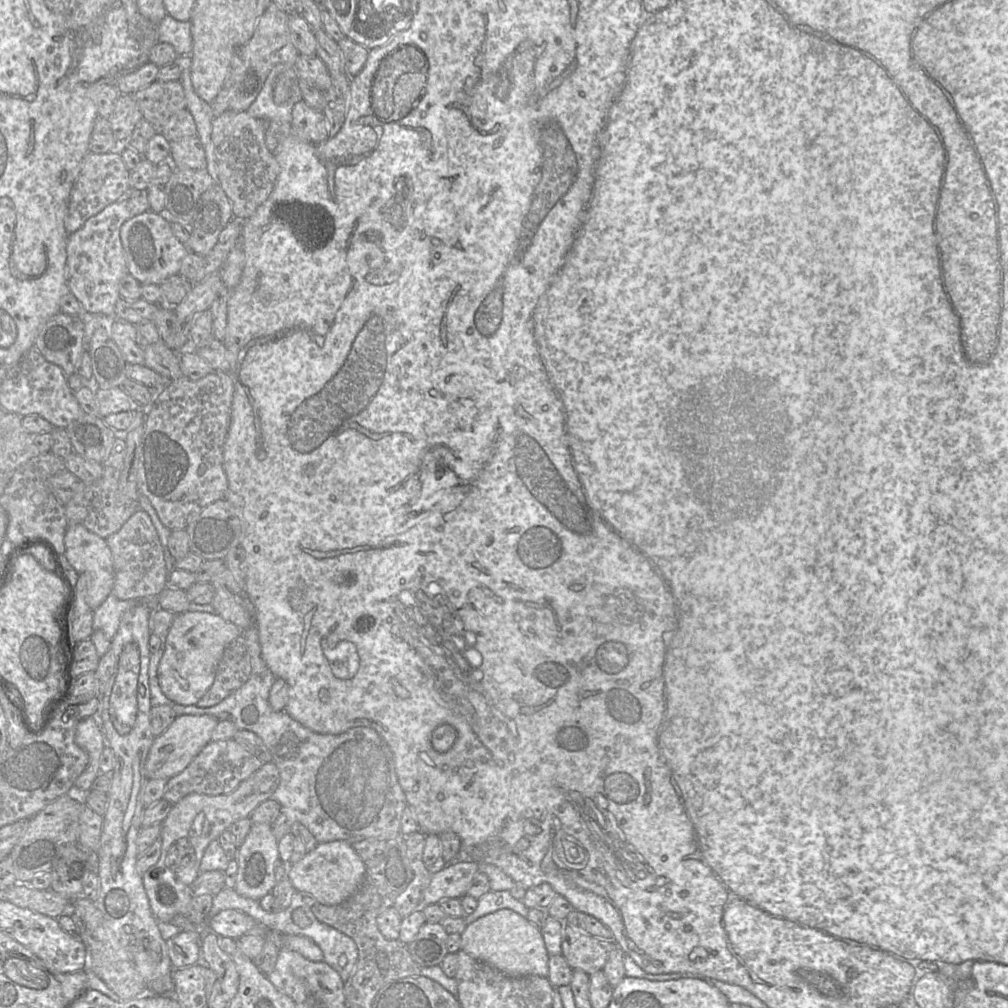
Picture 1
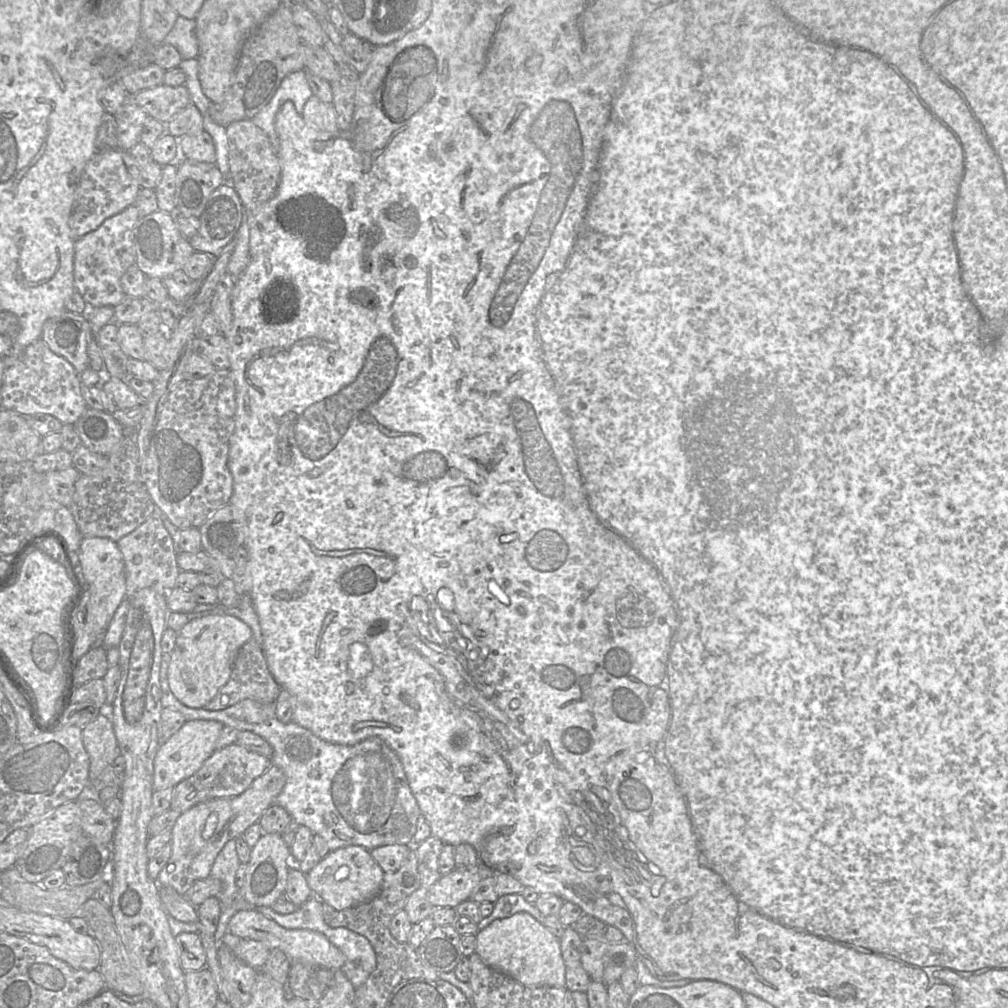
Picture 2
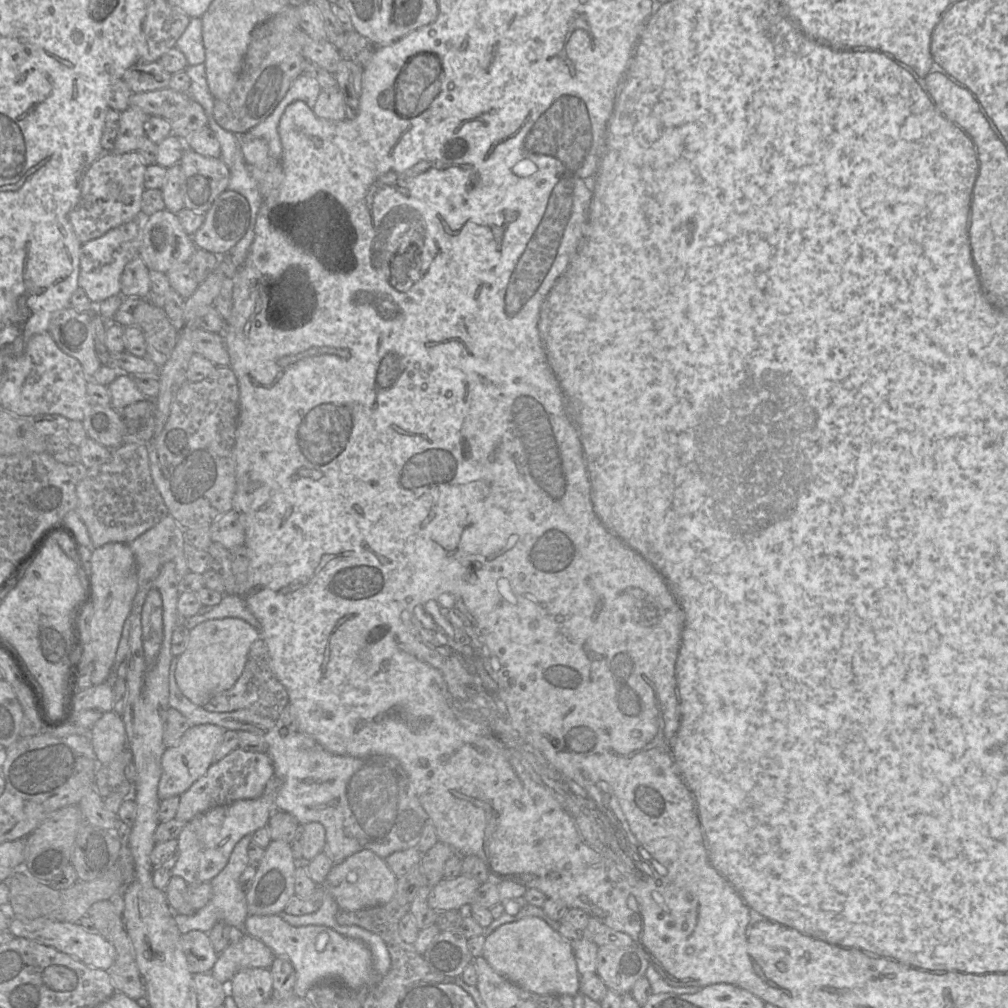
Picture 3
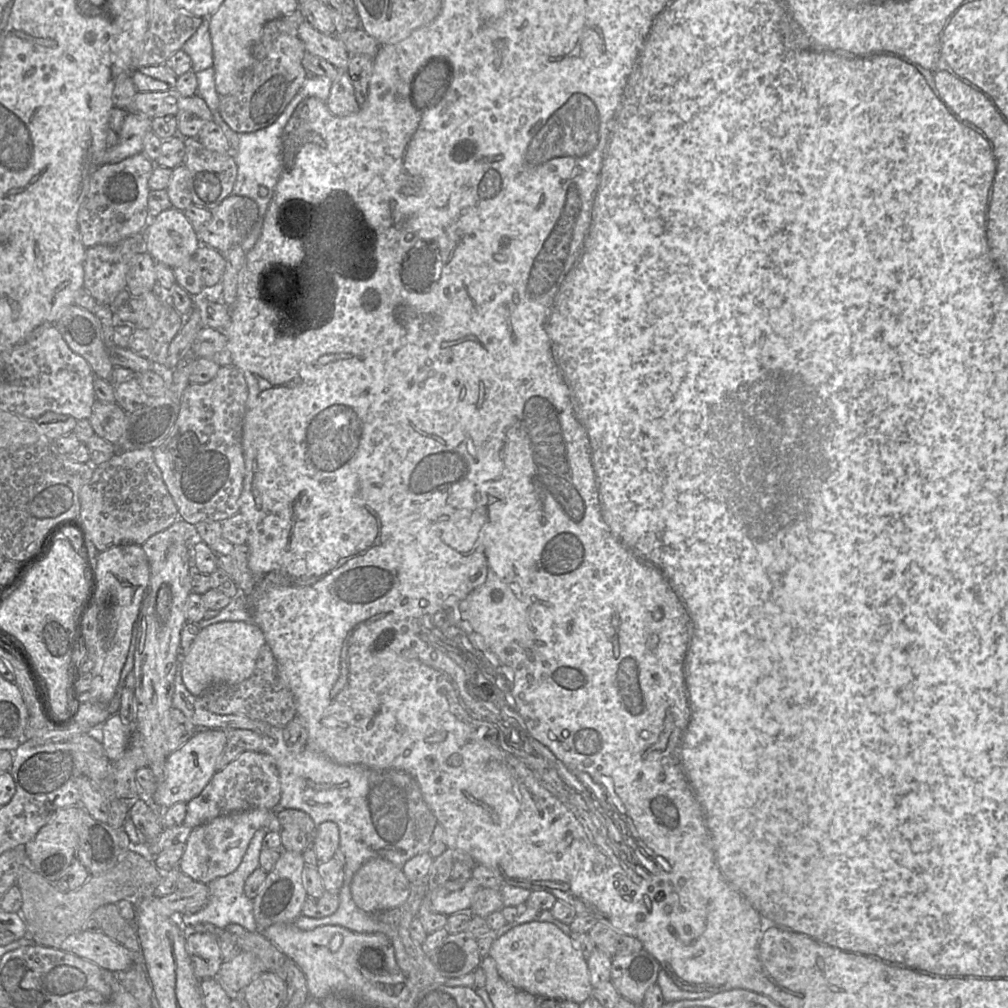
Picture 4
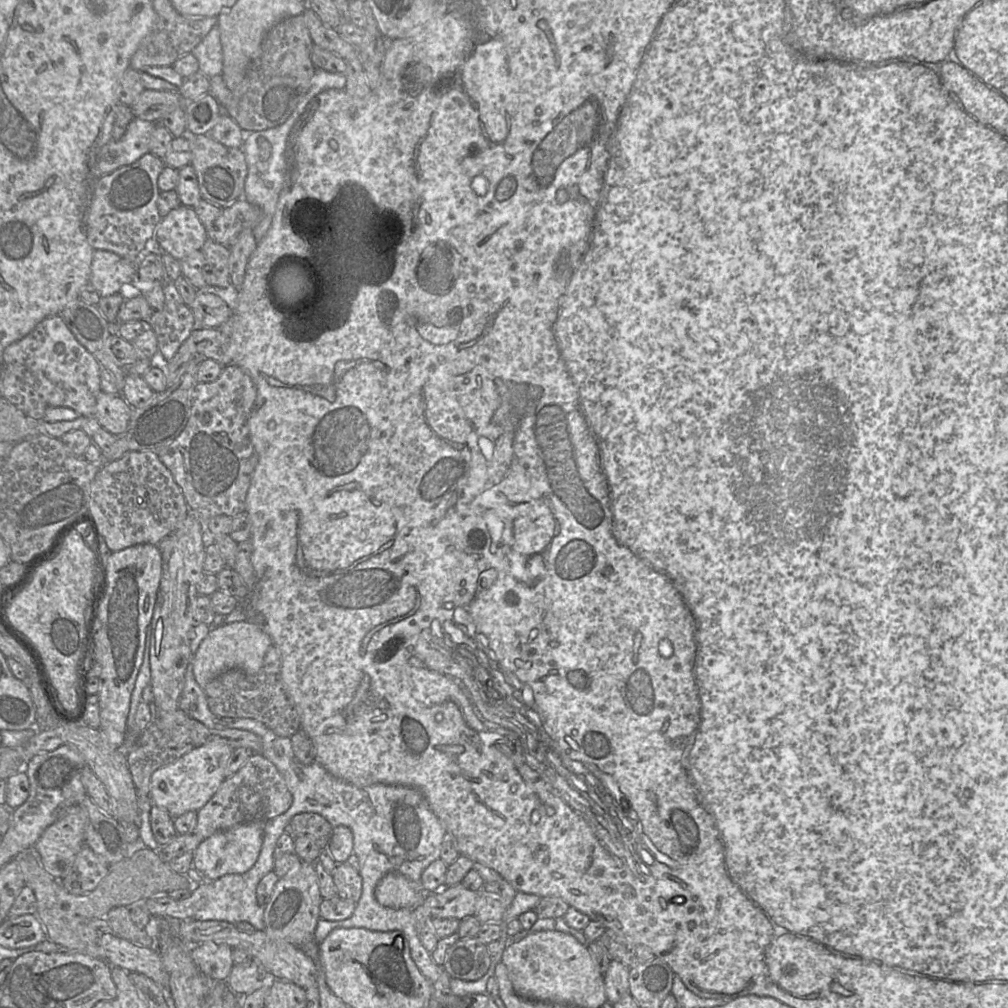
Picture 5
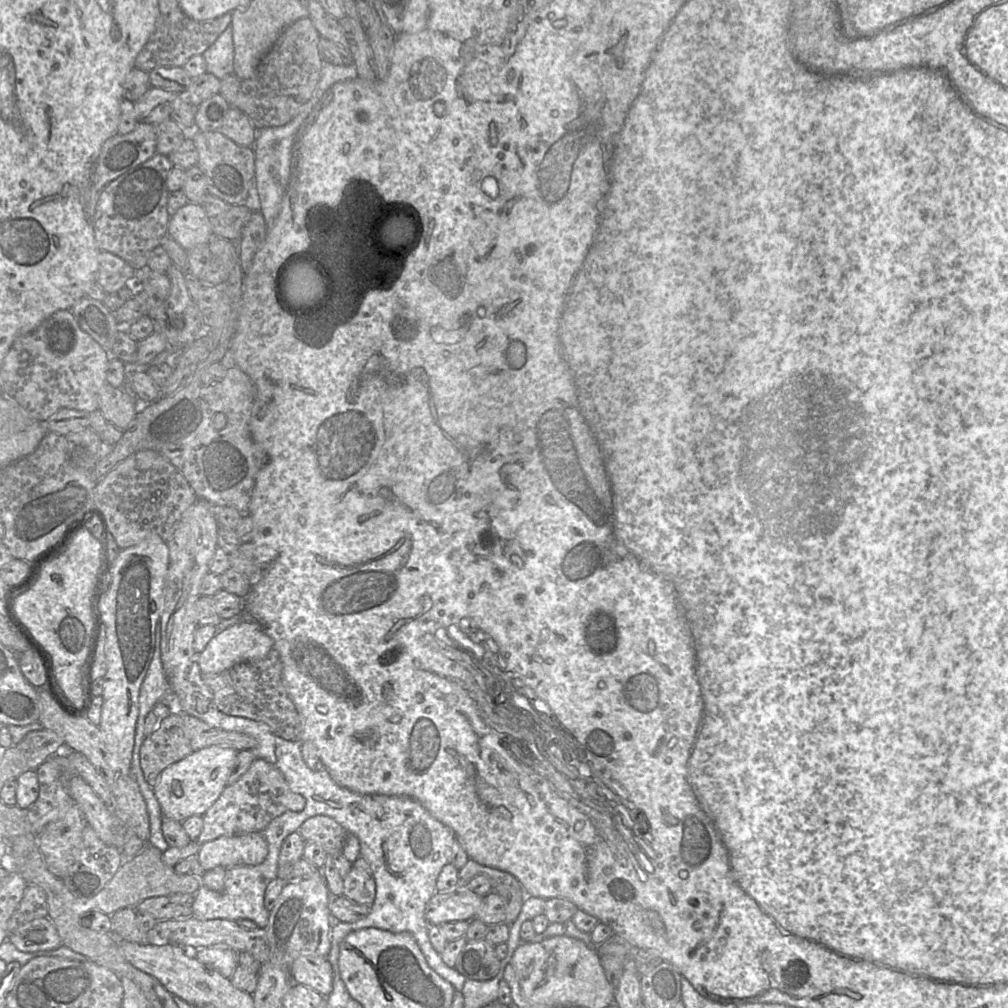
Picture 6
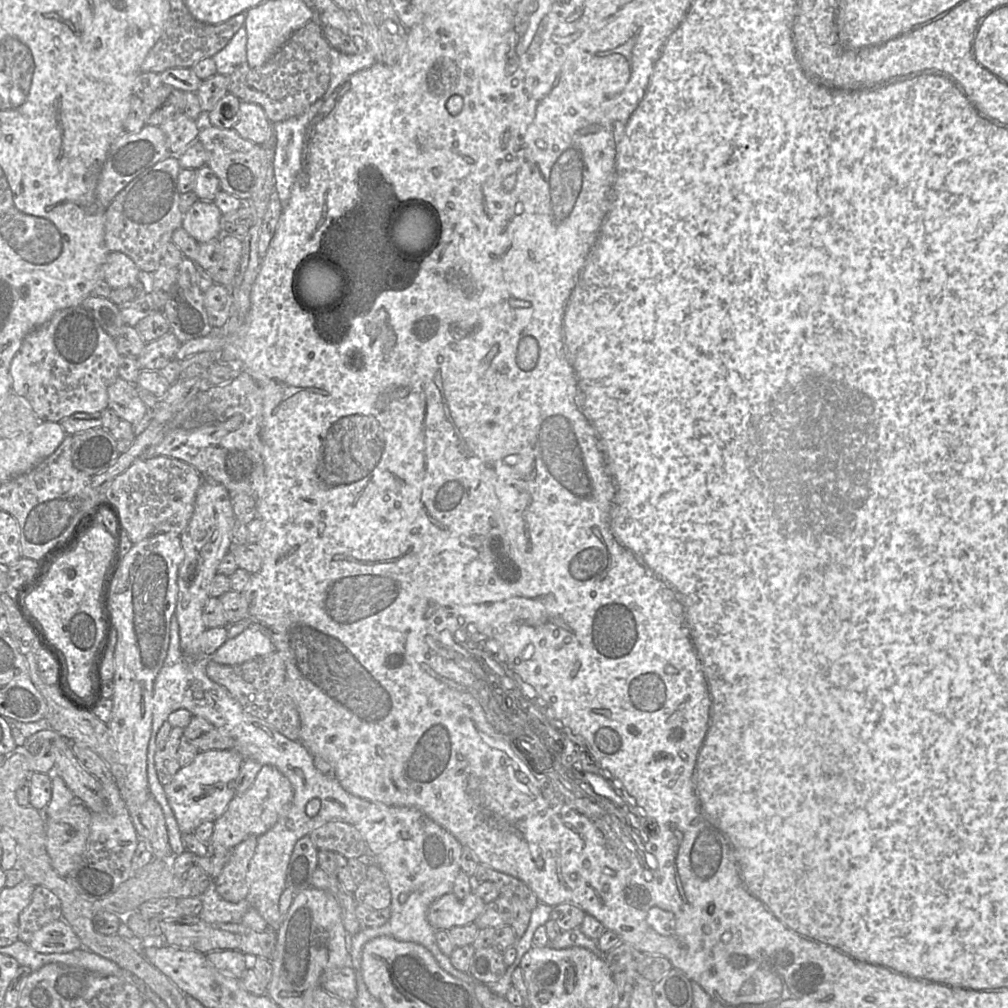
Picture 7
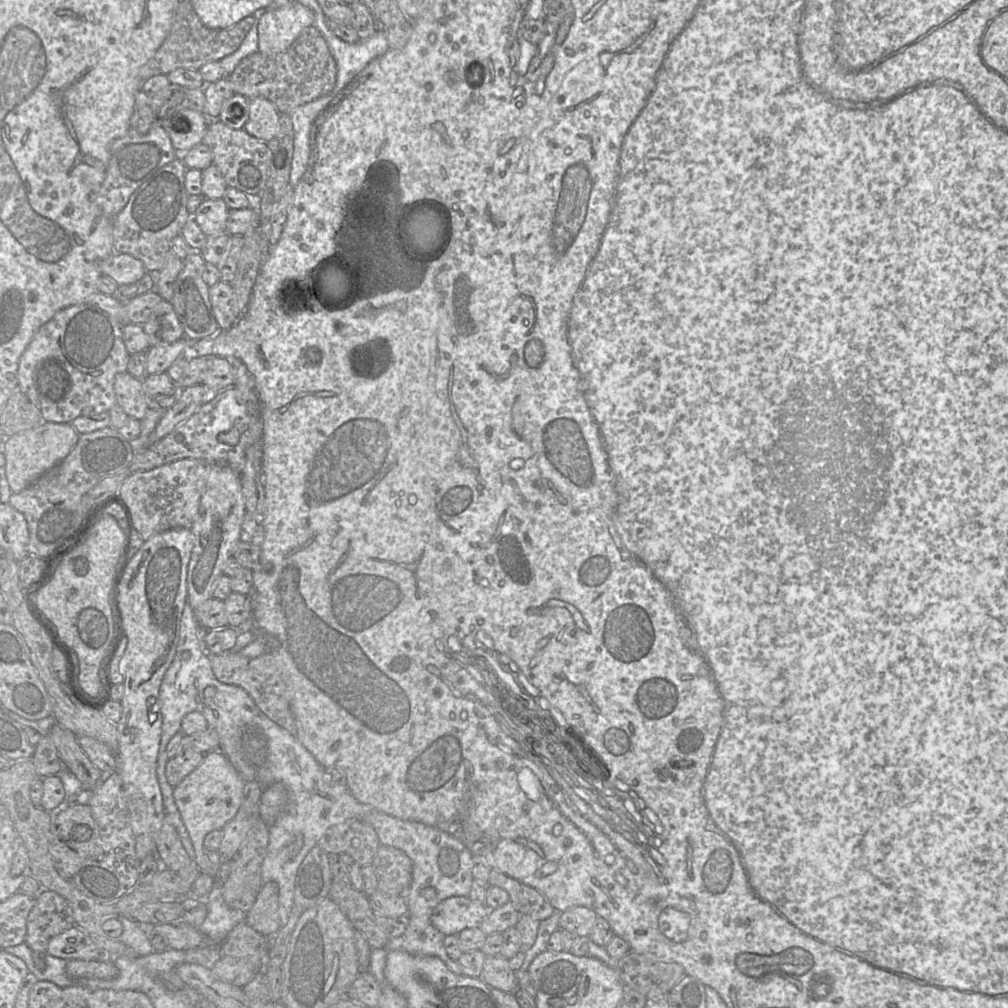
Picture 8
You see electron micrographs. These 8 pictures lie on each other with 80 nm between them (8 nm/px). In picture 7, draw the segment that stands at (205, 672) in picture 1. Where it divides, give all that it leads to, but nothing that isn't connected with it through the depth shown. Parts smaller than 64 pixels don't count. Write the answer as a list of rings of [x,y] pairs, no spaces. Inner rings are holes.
[[[249,627],[234,638],[228,638],[213,654],[210,661],[237,665],[267,656],[275,651],[270,637],[258,627]]]

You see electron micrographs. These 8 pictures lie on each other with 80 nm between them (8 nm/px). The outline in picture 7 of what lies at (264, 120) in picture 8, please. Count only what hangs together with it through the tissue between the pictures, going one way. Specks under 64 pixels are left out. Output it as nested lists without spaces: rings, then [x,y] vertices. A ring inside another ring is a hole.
[[[241,102],[240,116],[233,129],[246,140],[260,146],[272,145],[273,124],[268,120],[263,108],[254,103]]]

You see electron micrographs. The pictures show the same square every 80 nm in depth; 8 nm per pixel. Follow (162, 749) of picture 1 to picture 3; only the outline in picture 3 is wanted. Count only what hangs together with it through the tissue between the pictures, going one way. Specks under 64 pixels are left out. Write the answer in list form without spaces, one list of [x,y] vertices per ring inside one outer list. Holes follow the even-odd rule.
[[[213,724],[193,725],[184,733],[176,746],[165,750],[161,761],[162,774],[158,786],[160,801],[182,795],[207,772],[215,762],[215,756],[225,731],[226,729]]]

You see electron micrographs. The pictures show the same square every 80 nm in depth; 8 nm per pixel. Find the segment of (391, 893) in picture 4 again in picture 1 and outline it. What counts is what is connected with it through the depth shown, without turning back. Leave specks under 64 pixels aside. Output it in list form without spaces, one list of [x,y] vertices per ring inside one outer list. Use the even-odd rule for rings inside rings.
[[[335,840],[318,843],[301,860],[290,863],[287,867],[287,876],[297,891],[311,894],[322,904],[338,905],[359,889],[365,877],[366,869],[365,862],[350,843]]]

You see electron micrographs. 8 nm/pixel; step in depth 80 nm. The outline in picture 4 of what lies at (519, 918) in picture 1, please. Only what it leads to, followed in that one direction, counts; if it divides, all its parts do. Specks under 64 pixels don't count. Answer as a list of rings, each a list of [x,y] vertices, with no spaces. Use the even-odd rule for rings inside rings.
[[[530,921],[515,925],[494,939],[489,956],[495,960],[500,975],[520,990],[577,1004],[592,998],[594,987],[587,955],[574,945],[567,934],[549,922]]]

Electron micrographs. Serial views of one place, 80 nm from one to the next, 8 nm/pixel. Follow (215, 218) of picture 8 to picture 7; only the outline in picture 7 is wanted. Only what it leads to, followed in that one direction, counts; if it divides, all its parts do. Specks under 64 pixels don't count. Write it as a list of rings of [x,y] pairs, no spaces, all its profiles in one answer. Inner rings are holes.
[[[213,201],[195,202],[183,215],[183,228],[199,244],[222,235],[220,218],[222,214]]]

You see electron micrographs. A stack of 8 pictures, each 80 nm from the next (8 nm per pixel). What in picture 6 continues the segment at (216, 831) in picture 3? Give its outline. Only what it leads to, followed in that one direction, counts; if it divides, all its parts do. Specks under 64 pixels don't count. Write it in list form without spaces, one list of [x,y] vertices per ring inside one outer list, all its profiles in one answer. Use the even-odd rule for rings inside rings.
[[[261,832],[220,837],[200,845],[196,854],[205,872],[216,867],[226,869],[248,865],[254,866],[266,858],[268,846]]]

